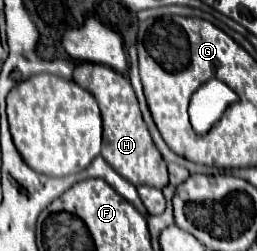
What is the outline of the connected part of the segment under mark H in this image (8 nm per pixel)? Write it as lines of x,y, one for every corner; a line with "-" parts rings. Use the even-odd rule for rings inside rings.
77,63
73,79
77,85
87,89
99,103
101,115
103,115
103,151
101,155
105,161
117,169
127,181
133,185
151,185
163,189
167,179
167,163
163,161
159,149
153,145
153,139
149,135
149,129
141,117
141,109
135,97
135,91
121,73
109,69
107,65
97,63

